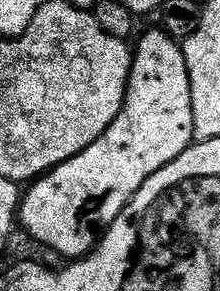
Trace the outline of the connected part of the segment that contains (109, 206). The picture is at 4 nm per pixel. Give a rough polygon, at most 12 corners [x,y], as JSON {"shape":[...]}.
{"shape":[[139,35],[120,114],[25,189],[20,224],[94,251],[195,143],[183,45]]}

